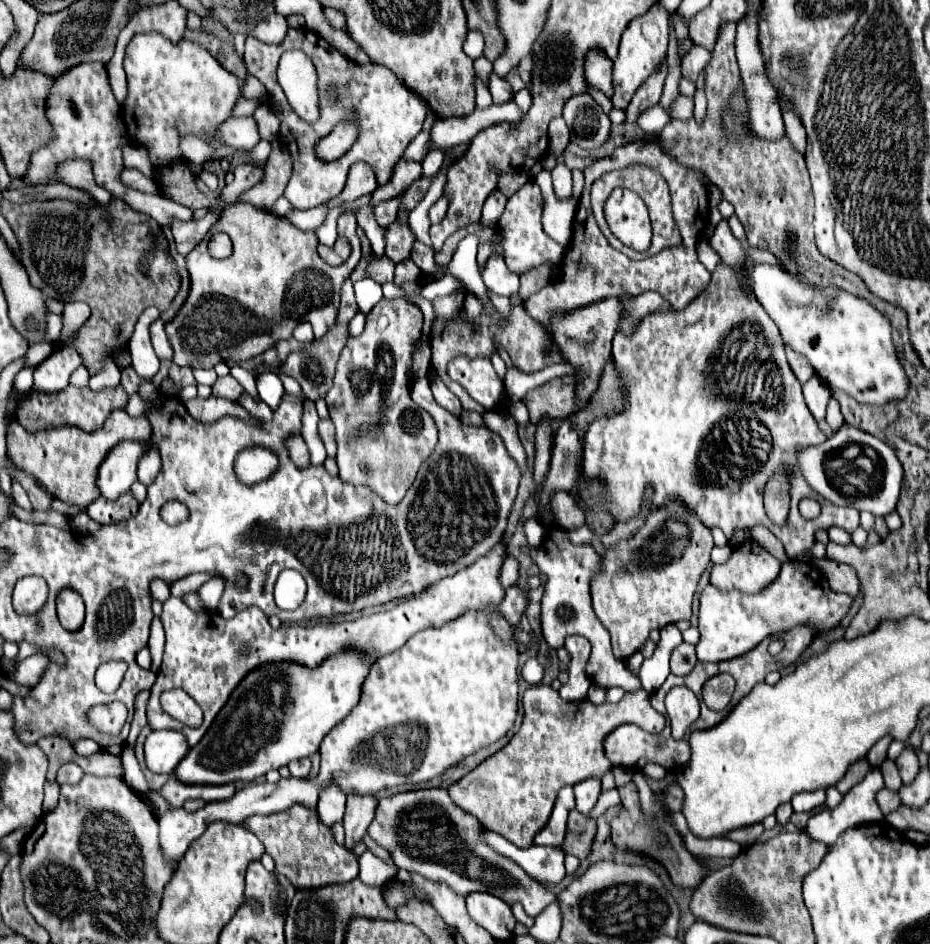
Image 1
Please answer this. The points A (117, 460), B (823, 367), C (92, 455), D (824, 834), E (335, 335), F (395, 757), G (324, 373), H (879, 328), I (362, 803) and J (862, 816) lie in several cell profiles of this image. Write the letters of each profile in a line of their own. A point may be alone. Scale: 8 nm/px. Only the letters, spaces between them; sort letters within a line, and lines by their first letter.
A
B H
C
D J
E G
F
I

